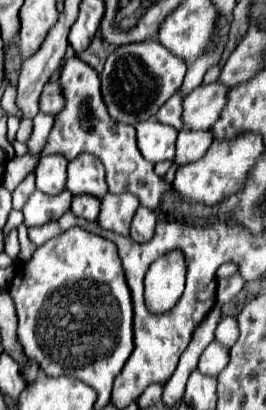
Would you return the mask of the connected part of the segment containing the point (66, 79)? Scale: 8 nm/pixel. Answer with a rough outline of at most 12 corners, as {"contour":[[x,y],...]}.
{"contour":[[65,60],[41,156],[95,154],[109,192],[155,210],[171,186],[139,154],[135,128],[115,122],[99,74]]}

